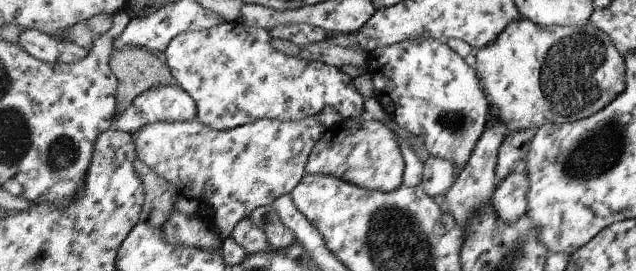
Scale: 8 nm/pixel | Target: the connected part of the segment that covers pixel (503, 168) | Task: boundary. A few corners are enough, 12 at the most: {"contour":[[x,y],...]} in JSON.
{"contour":[[536,129],[505,136],[495,171],[498,183],[525,171]]}

